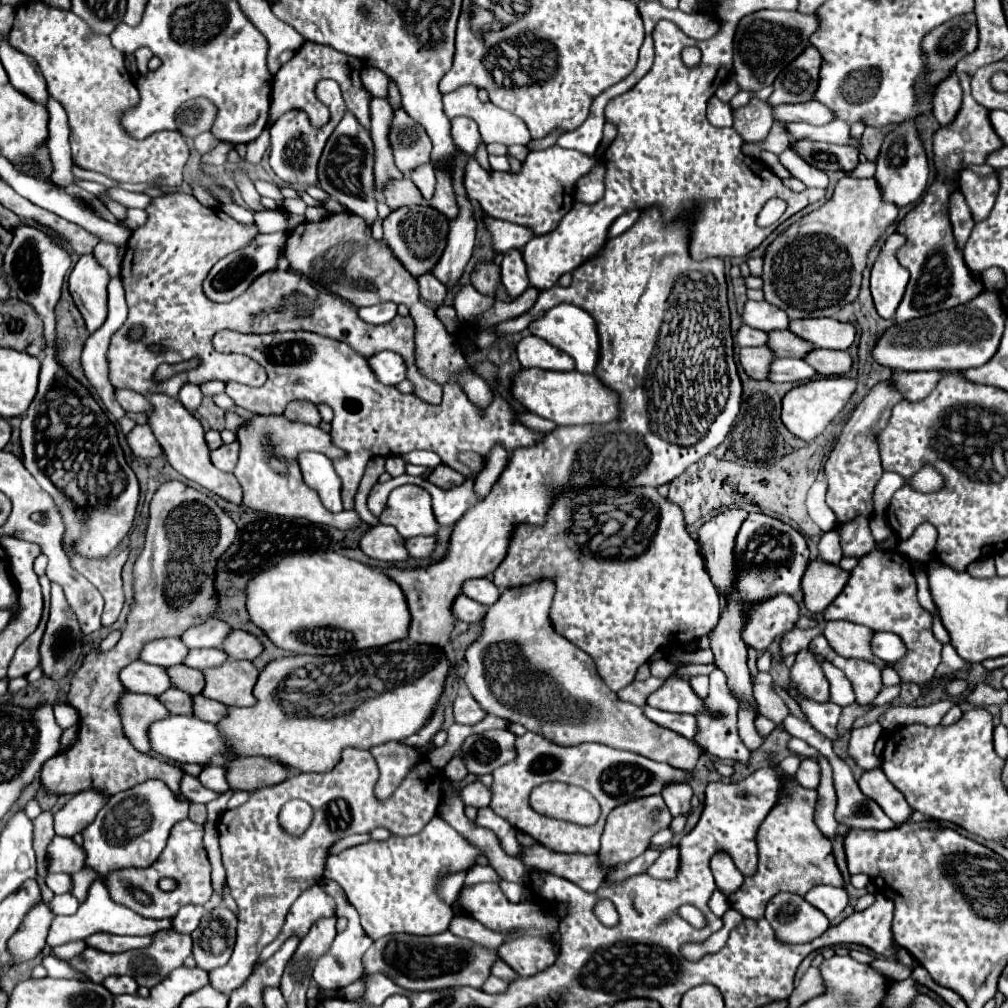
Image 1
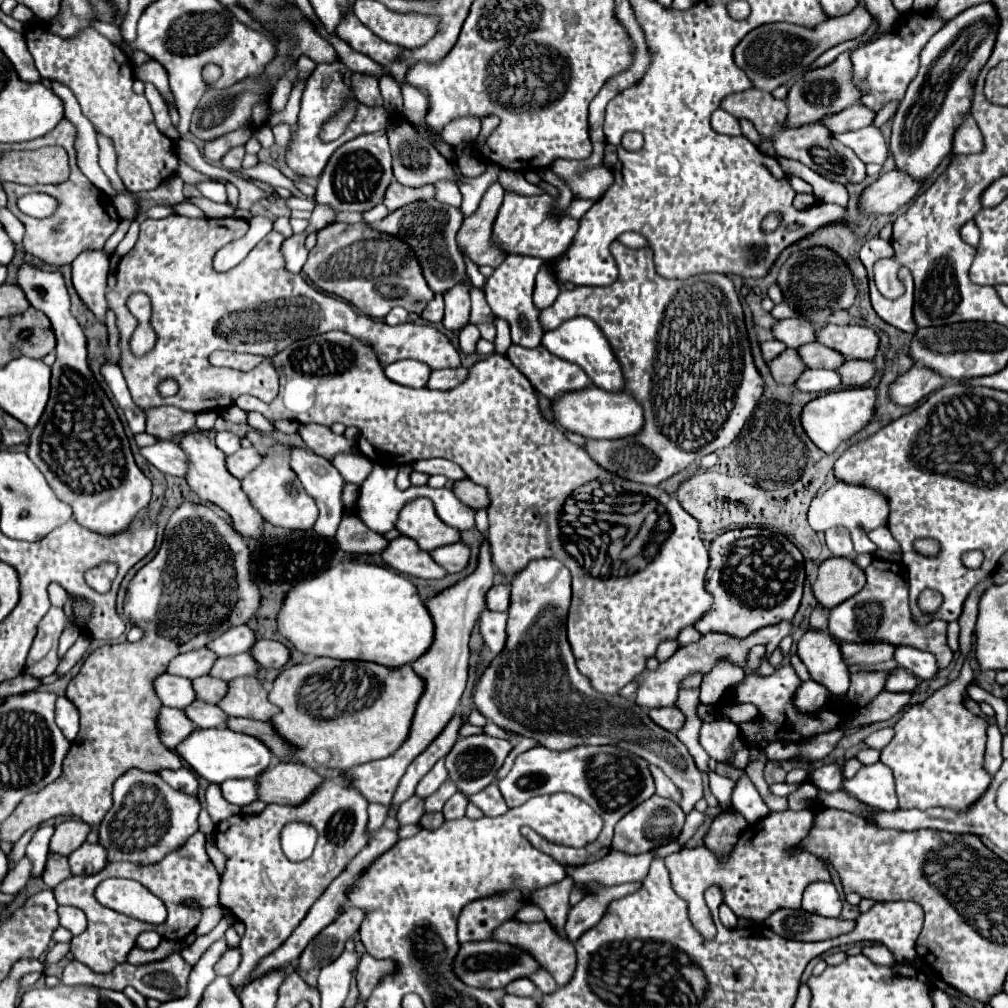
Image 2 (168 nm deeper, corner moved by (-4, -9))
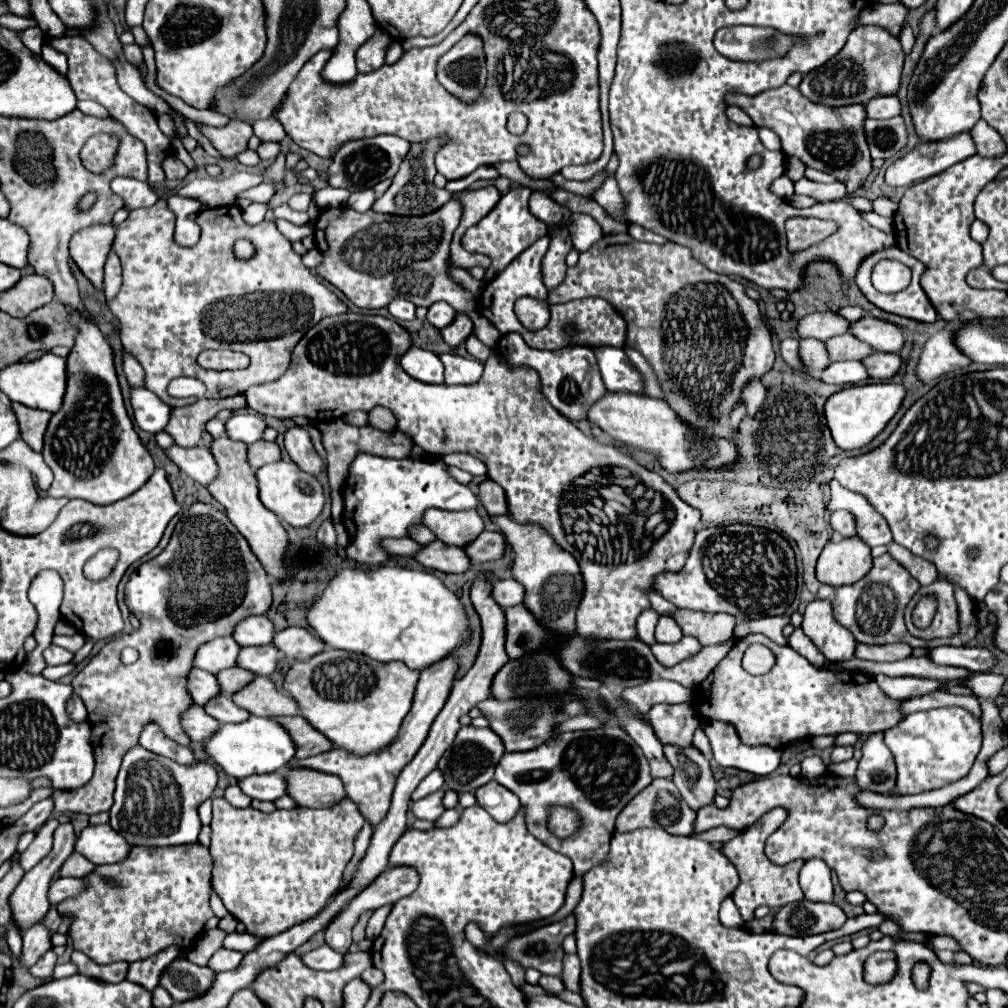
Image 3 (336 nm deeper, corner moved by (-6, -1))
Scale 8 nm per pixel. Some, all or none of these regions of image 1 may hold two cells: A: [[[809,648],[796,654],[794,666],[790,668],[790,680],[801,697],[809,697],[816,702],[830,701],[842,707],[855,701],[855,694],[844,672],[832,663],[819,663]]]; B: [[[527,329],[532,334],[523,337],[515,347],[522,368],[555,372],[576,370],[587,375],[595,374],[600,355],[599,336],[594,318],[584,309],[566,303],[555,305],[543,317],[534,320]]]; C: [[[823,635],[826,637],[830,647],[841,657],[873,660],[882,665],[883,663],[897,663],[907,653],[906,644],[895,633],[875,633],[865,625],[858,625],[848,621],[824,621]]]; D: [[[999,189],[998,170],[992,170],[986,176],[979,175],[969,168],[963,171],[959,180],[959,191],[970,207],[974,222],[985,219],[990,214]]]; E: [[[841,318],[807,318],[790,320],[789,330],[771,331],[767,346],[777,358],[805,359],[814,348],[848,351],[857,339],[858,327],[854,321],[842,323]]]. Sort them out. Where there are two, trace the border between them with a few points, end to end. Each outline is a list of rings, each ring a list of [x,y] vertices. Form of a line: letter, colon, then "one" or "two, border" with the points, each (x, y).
A: two, border (821, 663), (821, 669), (828, 681), (829, 699)
B: two, border (531, 335), (539, 336), (565, 352), (573, 360), (575, 369)
C: two, border (875, 633), (870, 642), (870, 648), (882, 663)
D: one
E: two, border (789, 330), (809, 340), (814, 347)

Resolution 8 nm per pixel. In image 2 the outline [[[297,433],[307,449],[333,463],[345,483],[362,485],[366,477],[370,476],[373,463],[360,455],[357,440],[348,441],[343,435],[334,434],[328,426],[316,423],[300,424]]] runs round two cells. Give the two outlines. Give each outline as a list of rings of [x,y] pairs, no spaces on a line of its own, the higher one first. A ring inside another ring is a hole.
[[[310,423],[298,426],[300,434],[307,449],[326,459],[333,459],[338,453],[352,453],[360,455],[357,440],[347,440],[343,435],[337,435],[331,428],[321,424]]]
[[[338,453],[333,459],[329,459],[329,462],[340,472],[345,483],[355,483],[355,485],[362,485],[373,469],[370,459],[352,453]]]

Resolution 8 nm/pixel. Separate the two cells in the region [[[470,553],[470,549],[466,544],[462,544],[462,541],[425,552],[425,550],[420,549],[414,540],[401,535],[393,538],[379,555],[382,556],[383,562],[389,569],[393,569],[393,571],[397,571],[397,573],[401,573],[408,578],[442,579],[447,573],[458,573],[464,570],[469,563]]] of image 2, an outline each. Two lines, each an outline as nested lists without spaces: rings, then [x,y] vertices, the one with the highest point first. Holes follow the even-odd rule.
[[[407,536],[393,538],[379,555],[389,569],[408,578],[442,579],[447,575],[442,565],[432,560],[429,552],[421,550],[418,544]]]
[[[462,541],[429,551],[429,556],[436,564],[442,565],[446,573],[458,573],[469,563],[470,549]]]

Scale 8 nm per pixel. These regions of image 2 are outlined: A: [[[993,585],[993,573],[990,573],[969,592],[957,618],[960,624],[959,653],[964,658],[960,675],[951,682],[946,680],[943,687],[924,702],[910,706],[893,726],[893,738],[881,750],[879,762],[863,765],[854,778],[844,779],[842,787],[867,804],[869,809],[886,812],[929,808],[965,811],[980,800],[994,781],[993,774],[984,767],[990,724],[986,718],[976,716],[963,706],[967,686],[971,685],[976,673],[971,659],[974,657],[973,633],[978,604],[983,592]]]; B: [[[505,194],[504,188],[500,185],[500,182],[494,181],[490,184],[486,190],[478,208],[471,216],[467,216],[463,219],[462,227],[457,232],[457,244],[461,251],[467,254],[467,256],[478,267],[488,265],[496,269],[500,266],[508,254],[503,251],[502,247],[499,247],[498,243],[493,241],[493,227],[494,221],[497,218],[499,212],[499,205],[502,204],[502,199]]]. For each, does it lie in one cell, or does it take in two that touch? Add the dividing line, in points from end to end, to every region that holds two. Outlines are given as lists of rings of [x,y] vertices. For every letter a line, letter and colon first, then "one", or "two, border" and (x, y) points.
A: two, border (880, 761), (892, 773), (894, 794), (897, 797), (899, 808)
B: one

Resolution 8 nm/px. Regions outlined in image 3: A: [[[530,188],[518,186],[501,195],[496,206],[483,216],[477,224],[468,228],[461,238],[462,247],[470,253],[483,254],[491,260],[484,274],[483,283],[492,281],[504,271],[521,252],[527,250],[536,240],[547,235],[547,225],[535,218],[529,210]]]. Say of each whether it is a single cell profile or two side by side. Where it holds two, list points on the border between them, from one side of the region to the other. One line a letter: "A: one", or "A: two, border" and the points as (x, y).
A: one

